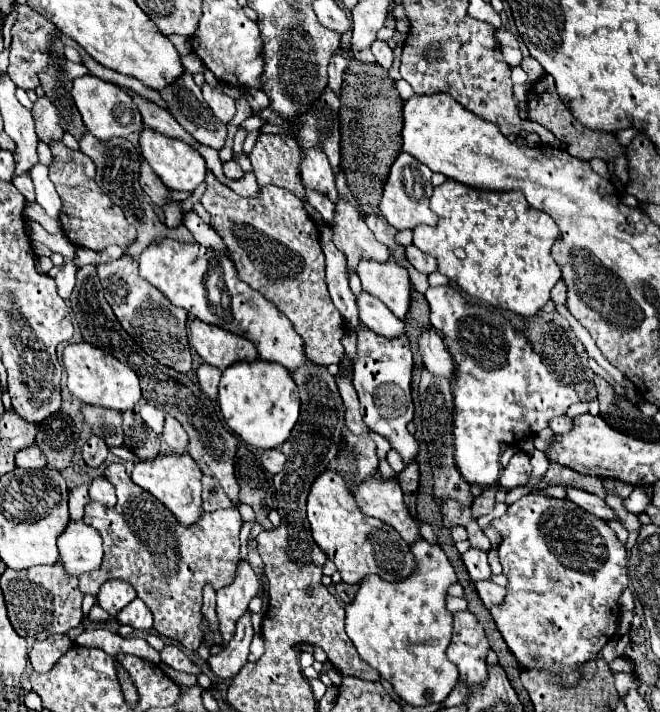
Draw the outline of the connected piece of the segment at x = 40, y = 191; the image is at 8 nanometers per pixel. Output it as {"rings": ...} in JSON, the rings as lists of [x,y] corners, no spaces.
{"rings":[[[37,163],[31,171],[29,171],[33,183],[35,183],[35,193],[37,193],[37,203],[47,211],[49,217],[57,219],[59,211],[61,211],[61,199],[55,191],[55,185],[51,183],[49,175],[47,175],[47,167]]]}

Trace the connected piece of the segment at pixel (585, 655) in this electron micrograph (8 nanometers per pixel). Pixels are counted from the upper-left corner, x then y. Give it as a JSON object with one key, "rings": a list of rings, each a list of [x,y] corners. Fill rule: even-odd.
{"rings":[[[527,493],[523,495],[521,499],[517,499],[513,505],[507,507],[507,513],[501,515],[499,519],[493,519],[491,525],[501,533],[501,545],[497,547],[499,551],[499,561],[503,565],[503,575],[509,579],[509,585],[507,585],[507,595],[503,599],[503,603],[491,607],[491,617],[499,629],[499,633],[503,635],[511,655],[515,657],[517,665],[521,669],[539,669],[539,671],[551,671],[555,673],[559,685],[563,687],[575,687],[579,683],[579,667],[593,661],[601,647],[615,635],[617,631],[617,621],[619,621],[619,603],[617,599],[621,597],[623,589],[627,587],[629,583],[629,577],[627,577],[627,551],[625,547],[619,543],[615,531],[603,521],[603,519],[595,519],[595,515],[587,515],[587,511],[583,511],[581,507],[575,507],[575,503],[571,503],[569,499],[555,499],[555,497],[549,497],[549,495],[543,495],[543,493]]]}

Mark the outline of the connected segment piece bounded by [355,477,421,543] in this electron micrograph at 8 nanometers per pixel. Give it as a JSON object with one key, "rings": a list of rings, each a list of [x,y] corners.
{"rings":[[[371,479],[363,483],[355,491],[355,501],[361,511],[369,517],[375,517],[399,531],[399,535],[407,541],[419,541],[419,521],[413,519],[403,503],[403,493],[395,479]]]}

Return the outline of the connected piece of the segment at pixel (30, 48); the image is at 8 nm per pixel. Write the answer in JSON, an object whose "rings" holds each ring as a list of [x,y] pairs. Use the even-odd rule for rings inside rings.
{"rings":[[[17,5],[17,21],[15,25],[11,27],[11,49],[9,49],[9,69],[7,73],[11,75],[11,81],[29,91],[29,89],[37,89],[39,87],[39,77],[37,73],[41,69],[47,67],[47,61],[49,61],[49,53],[47,53],[47,47],[51,43],[51,35],[55,33],[55,25],[51,25],[43,15],[37,15],[35,11],[31,11],[31,7],[27,5]]]}

